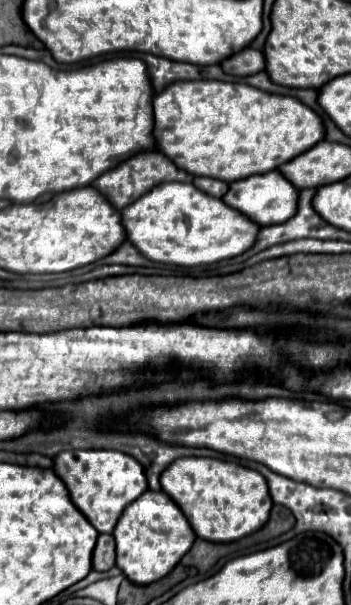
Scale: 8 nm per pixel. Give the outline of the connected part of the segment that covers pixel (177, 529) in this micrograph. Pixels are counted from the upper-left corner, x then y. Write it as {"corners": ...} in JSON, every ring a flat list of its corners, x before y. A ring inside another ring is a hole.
{"corners":[[146,490,132,506,124,508,112,536,116,540,116,566,134,584,152,584,164,578,196,540,196,534,192,534,188,520,172,498,154,490]]}

